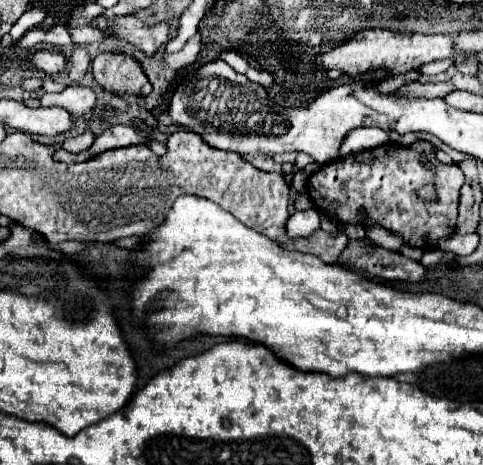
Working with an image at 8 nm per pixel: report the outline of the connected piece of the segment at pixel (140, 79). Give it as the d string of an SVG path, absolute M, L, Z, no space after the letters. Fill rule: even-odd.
M100 53L92 63L94 79L112 93L126 95L150 95L152 85L142 71L142 65L124 53Z

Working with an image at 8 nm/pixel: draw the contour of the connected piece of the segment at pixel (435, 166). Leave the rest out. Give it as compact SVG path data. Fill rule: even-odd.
M414 141L410 147L388 143L370 151L354 153L344 159L322 165L314 175L308 177L308 195L314 209L338 223L366 225L376 223L390 233L404 239L406 245L422 251L432 251L440 241L448 239L456 231L460 187L464 185L464 173L458 165L444 165L434 155L434 145L428 141ZM410 153L410 159L408 159ZM426 153L432 169L422 167L418 155ZM436 179L436 201L424 201L418 189ZM360 209L366 209L366 215Z

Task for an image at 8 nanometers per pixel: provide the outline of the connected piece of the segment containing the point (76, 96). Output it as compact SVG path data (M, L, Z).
M70 85L60 93L44 93L44 97L40 99L42 107L62 107L66 111L72 111L72 115L84 119L92 117L94 103L96 97L92 88L78 85Z

